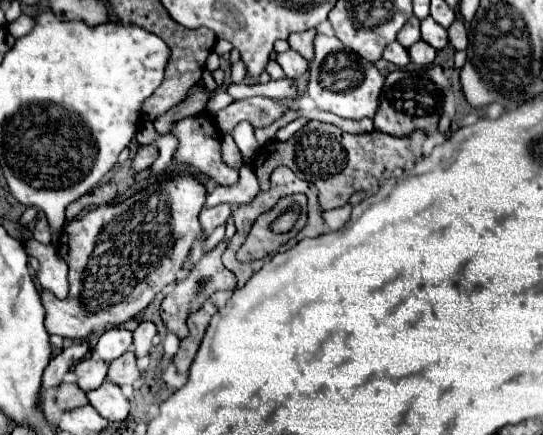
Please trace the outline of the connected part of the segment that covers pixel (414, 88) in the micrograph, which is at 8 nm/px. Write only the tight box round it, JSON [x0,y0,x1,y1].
[373,66,449,136]

